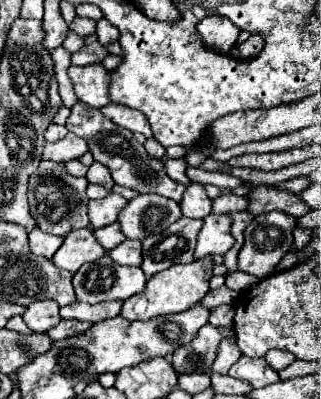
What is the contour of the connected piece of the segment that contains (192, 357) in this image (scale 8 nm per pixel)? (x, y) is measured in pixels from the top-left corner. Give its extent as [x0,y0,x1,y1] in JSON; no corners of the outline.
[172,324,222,373]

